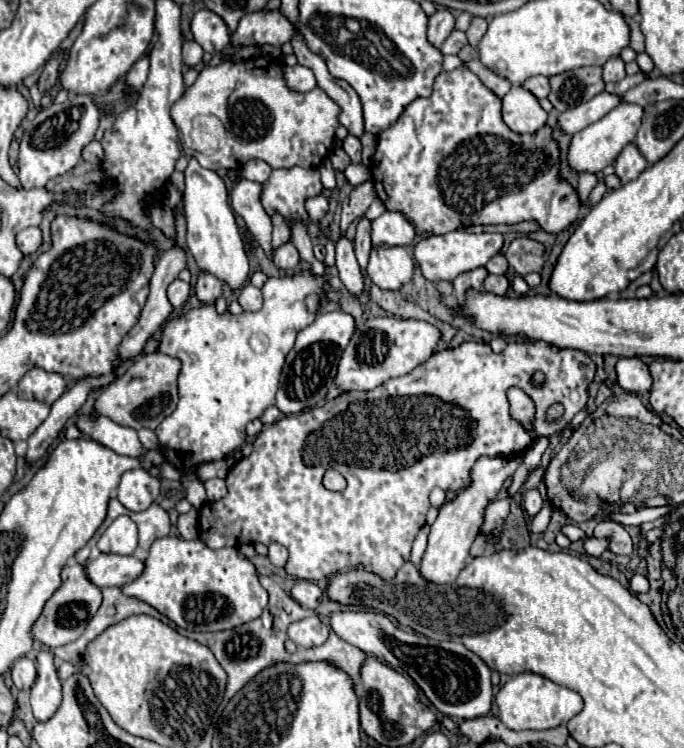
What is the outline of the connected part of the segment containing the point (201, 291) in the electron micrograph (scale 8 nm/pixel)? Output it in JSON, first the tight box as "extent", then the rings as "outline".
{"extent":[194,272,222,304],"outline":[[[204,272],[198,276],[194,292],[202,304],[214,304],[222,296],[222,282],[216,280],[216,276]]]}

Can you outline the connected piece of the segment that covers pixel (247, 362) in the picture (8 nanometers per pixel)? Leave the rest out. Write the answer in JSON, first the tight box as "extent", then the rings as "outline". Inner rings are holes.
{"extent":[156,270,326,468],"outline":[[[302,270],[292,276],[270,276],[264,284],[264,306],[260,312],[242,312],[238,316],[226,312],[220,316],[214,306],[200,306],[192,308],[182,318],[166,322],[158,350],[182,360],[178,376],[180,402],[176,410],[156,428],[156,436],[164,456],[174,466],[176,458],[180,466],[184,464],[184,468],[210,460],[222,460],[244,444],[246,424],[260,418],[262,412],[274,404],[284,358],[294,348],[298,332],[316,320],[320,306],[326,302],[324,286],[326,276],[316,276],[312,270]]]}

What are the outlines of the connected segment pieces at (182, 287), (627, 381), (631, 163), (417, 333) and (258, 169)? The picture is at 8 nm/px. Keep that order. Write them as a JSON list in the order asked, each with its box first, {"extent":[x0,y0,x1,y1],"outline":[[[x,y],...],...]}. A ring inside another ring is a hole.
[{"extent":[168,280,192,310],"outline":[[[174,280],[174,282],[168,286],[168,300],[170,300],[170,304],[172,304],[176,310],[180,310],[180,308],[188,302],[190,290],[192,290],[192,286],[190,286],[188,282],[176,282],[176,280]]]},{"extent":[616,358,652,394],"outline":[[[620,358],[616,364],[618,384],[636,394],[648,394],[652,388],[652,376],[648,366],[640,358]]]},{"extent":[614,144,648,184],"outline":[[[628,144],[628,148],[624,148],[624,152],[614,162],[616,176],[620,178],[622,184],[636,180],[646,166],[648,166],[648,162],[644,160],[644,156],[640,156],[640,152],[634,144]]]},{"extent":[336,318,440,392],"outline":[[[368,318],[360,324],[346,346],[336,374],[336,386],[342,392],[350,390],[374,390],[394,376],[412,372],[418,364],[432,356],[440,332],[436,326],[422,320],[398,320],[398,318]]]},{"extent":[240,160,272,182],"outline":[[[250,160],[240,168],[240,176],[252,182],[264,182],[270,176],[272,168],[264,160]]]}]

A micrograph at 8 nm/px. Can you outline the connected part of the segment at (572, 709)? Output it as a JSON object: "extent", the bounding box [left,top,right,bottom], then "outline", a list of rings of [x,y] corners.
{"extent":[496,672,582,730],"outline":[[[522,672],[512,676],[496,694],[500,720],[512,730],[548,730],[560,724],[568,724],[582,710],[582,696],[566,686],[560,686],[540,674]]]}

